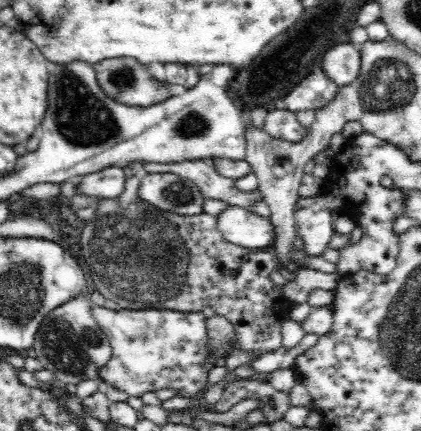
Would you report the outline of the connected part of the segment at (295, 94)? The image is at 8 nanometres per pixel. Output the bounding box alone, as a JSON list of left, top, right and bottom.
[282,73,338,112]

